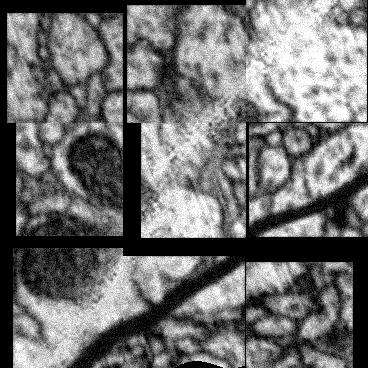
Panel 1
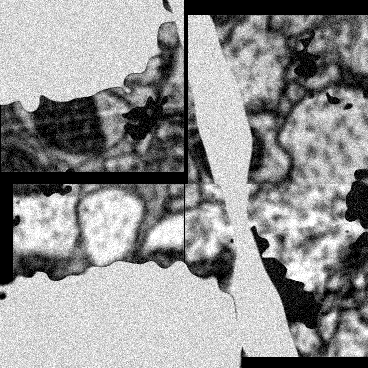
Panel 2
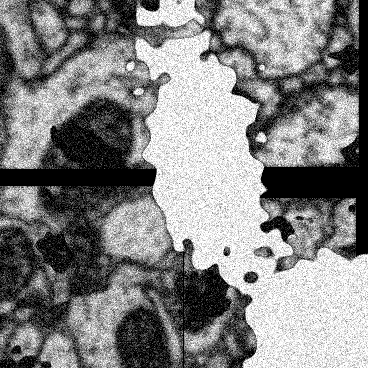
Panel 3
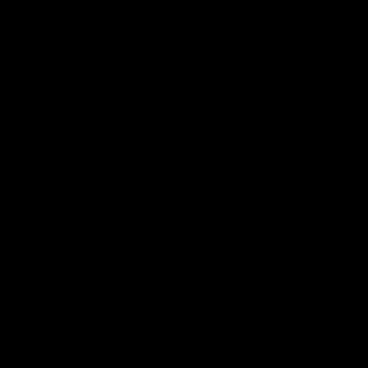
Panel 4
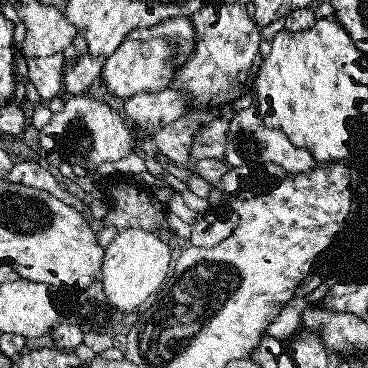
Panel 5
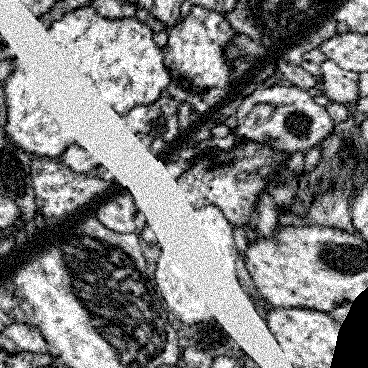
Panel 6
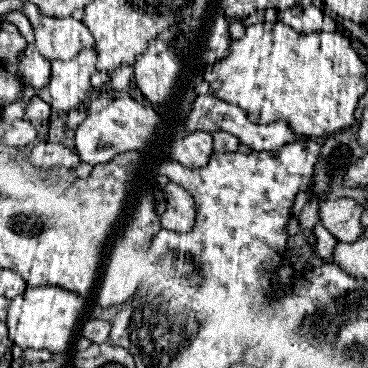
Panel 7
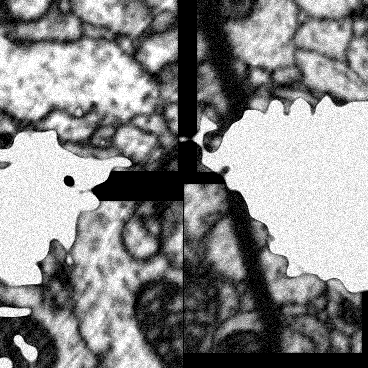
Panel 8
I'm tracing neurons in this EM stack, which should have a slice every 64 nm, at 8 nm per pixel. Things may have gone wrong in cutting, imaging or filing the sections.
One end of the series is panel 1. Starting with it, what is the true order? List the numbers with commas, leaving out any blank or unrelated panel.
1, 2, 3, 5, 6, 7, 8

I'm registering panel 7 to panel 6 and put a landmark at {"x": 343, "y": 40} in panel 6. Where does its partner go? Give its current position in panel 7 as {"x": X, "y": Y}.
{"x": 77, "y": 23}

